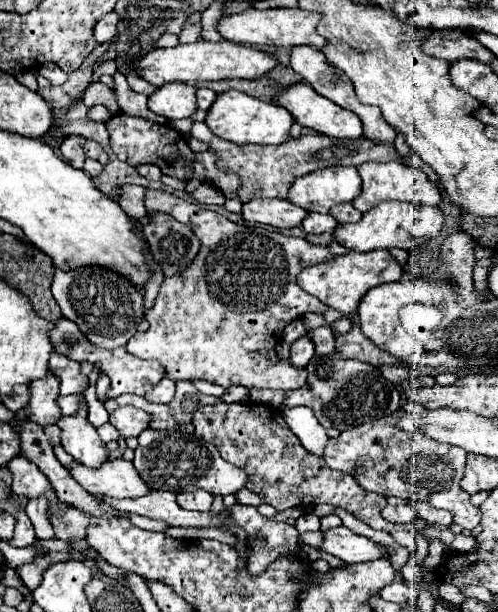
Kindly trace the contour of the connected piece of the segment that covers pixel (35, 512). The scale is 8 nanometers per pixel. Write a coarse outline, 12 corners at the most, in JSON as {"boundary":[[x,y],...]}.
{"boundary":[[30,500],[26,514],[32,520],[36,536],[54,540],[46,518],[48,500]]}

